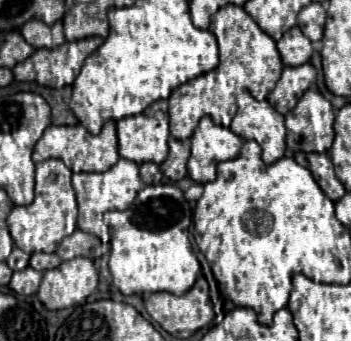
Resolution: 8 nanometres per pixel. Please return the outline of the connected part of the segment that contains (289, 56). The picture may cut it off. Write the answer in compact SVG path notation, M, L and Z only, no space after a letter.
M294 26L282 36L282 40L278 40L278 52L286 66L300 66L310 60L314 48L312 42L302 34L302 30Z

